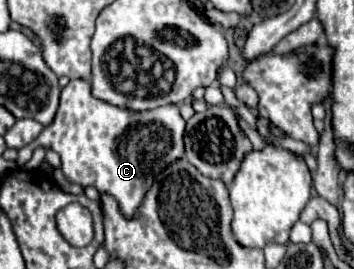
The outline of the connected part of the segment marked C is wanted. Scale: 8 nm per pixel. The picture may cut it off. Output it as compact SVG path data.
M70 80L70 84L60 94L60 108L54 122L40 132L34 144L42 144L60 154L60 170L70 184L80 184L82 188L94 186L98 192L108 194L118 202L124 218L134 218L140 202L144 202L148 186L152 186L156 178L156 172L164 170L164 166L170 166L172 162L176 162L176 158L184 156L184 118L180 116L176 104L144 112L132 112L112 106L92 94L90 82Z

